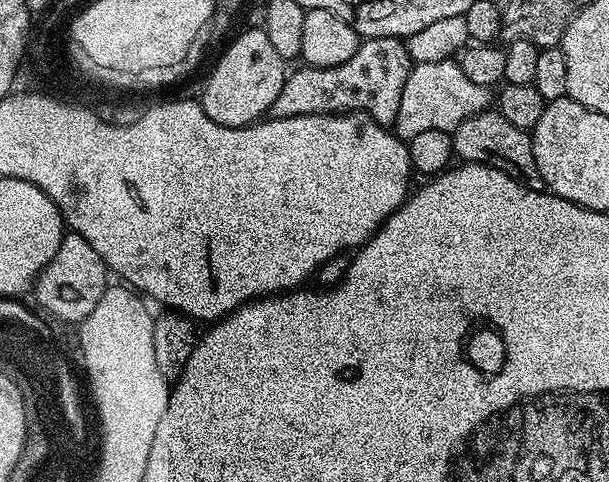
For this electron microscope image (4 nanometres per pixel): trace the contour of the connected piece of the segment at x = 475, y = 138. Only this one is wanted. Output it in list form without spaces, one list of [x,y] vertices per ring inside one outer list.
[[[487,109],[478,115],[468,117],[452,132],[453,154],[467,163],[488,163],[506,171],[513,179],[520,179],[527,185],[539,182],[534,156],[534,141],[531,132],[516,129],[496,109]]]

